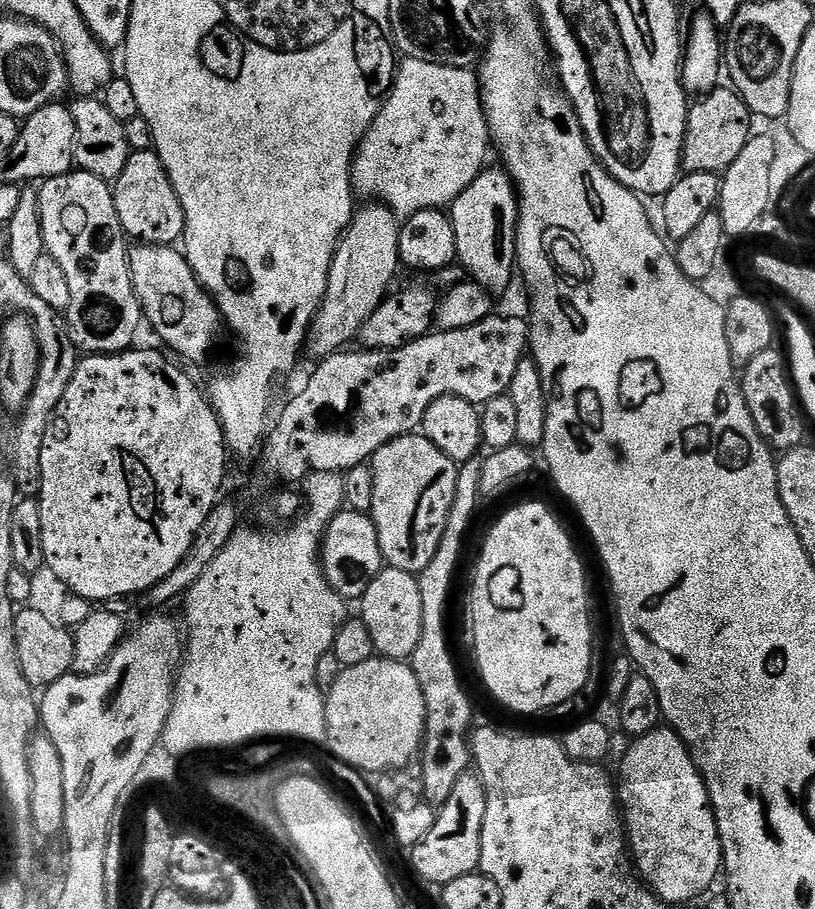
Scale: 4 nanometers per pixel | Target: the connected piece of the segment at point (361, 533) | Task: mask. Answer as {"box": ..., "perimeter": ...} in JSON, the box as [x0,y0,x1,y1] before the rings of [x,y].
{"box":[320,510,386,602],"perimeter":[[[341,510],[328,523],[324,542],[320,546],[320,564],[324,568],[326,582],[345,601],[356,602],[363,596],[366,586],[386,567],[384,555],[378,546],[378,530],[371,515],[366,512]]]}

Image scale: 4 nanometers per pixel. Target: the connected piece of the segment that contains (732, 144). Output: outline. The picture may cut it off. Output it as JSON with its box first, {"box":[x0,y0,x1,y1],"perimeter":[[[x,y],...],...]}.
{"box":[682,86,754,173],"perimeter":[[[717,86],[711,92],[701,95],[688,109],[682,150],[683,171],[724,173],[737,160],[746,142],[754,135],[752,123],[752,111],[735,88]]]}

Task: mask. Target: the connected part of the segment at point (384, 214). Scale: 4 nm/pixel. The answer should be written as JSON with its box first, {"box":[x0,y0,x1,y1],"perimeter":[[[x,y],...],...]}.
{"box":[306,202,401,358],"perimeter":[[[368,202],[363,205],[365,208],[355,213],[352,223],[344,230],[340,243],[336,245],[336,253],[330,266],[328,275],[328,285],[324,301],[320,304],[320,309],[315,318],[312,319],[312,326],[308,329],[308,339],[306,341],[307,355],[323,358],[333,356],[336,352],[345,351],[347,344],[359,335],[361,326],[372,316],[375,310],[387,297],[392,279],[396,276],[396,271],[401,271],[400,262],[400,224],[396,215],[384,207],[379,202]]]}

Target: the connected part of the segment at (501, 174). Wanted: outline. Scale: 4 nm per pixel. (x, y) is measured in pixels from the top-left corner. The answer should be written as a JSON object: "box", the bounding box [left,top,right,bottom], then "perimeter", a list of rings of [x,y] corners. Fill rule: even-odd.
{"box":[450,167,518,294],"perimeter":[[[485,167],[462,194],[450,205],[454,226],[456,260],[465,268],[471,283],[493,294],[504,292],[512,280],[516,262],[516,214],[518,197],[516,185],[507,172],[499,167]]]}

